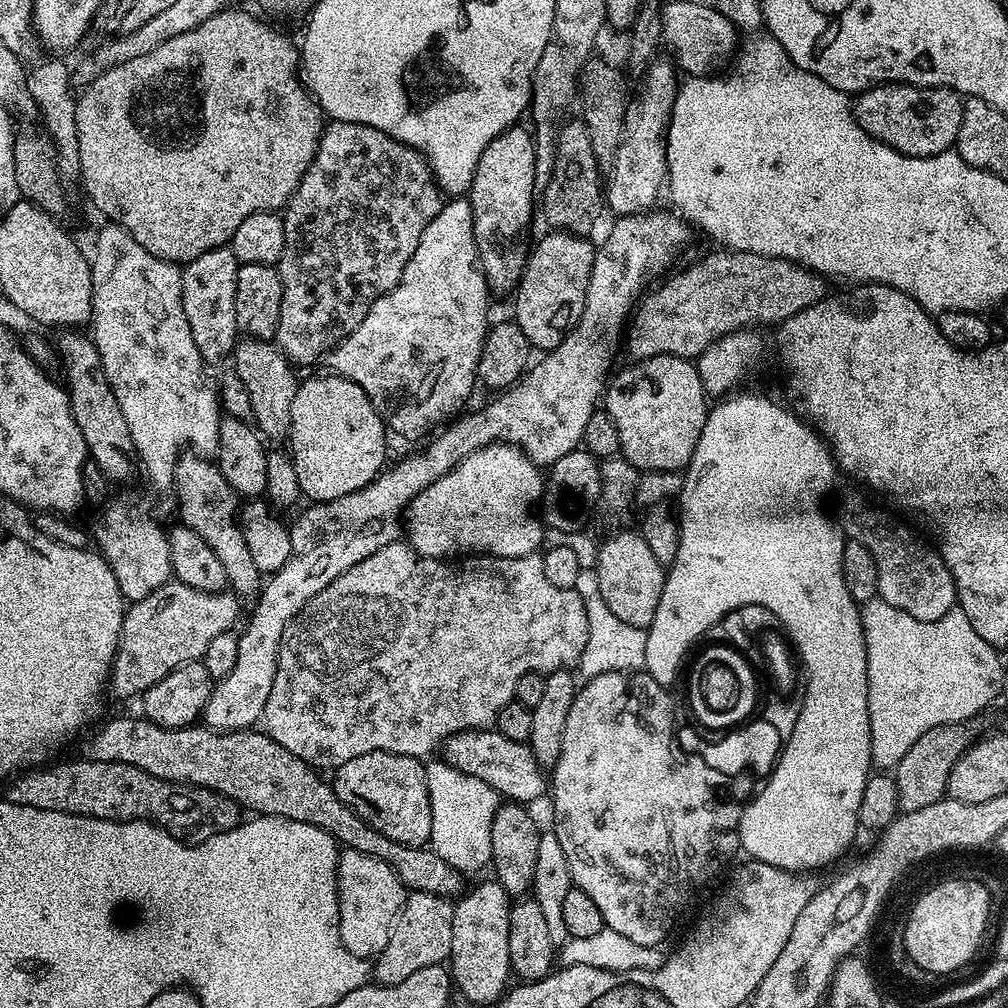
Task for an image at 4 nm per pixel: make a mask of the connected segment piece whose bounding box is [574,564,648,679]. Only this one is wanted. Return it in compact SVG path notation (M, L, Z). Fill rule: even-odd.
M583 565L578 572L574 589L586 606L587 642L586 649L580 656L578 670L585 679L592 679L598 674L619 671L637 671L643 669L646 658L647 631L636 626L629 626L622 618L617 618L606 605L606 600L599 589L598 574L595 565Z

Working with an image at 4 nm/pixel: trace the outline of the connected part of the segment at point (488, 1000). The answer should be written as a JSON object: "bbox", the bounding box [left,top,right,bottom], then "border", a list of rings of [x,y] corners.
{"bbox":[450,878,510,1005],"border":[[[488,878],[481,884],[467,889],[452,905],[452,955],[450,957],[450,977],[455,989],[461,992],[472,1004],[495,1005],[496,1001],[504,995],[510,984],[510,897],[505,888],[495,878]]]}

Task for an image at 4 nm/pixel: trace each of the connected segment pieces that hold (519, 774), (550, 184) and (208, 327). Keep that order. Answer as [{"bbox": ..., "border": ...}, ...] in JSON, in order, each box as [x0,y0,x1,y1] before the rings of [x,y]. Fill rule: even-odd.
[{"bbox":[442,728,546,806],"border":[[[471,728],[465,732],[456,732],[449,736],[442,744],[443,763],[454,766],[462,770],[462,774],[470,774],[482,782],[486,782],[495,792],[500,793],[501,797],[507,798],[512,802],[519,802],[525,806],[531,805],[531,800],[536,800],[546,792],[546,772],[541,768],[540,763],[534,758],[534,754],[528,748],[527,743],[519,744],[510,738],[506,738],[502,733],[495,730],[481,730]]]},{"bbox":[540,119,604,236],"border":[[[583,119],[561,123],[556,133],[554,170],[540,194],[542,214],[551,229],[583,236],[590,234],[604,208],[601,168],[590,146],[590,130],[586,130]]]},{"bbox":[181,246,240,364],"border":[[[225,246],[206,251],[183,267],[181,276],[182,302],[187,321],[190,322],[194,344],[205,363],[212,364],[235,351],[240,334],[234,310],[234,293],[237,290],[239,264],[231,247]]]}]

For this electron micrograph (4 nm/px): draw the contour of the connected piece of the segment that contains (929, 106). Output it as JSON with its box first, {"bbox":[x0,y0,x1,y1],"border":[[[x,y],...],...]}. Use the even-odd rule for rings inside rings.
{"bbox":[854,84,964,156],"border":[[[876,84],[859,93],[854,100],[858,126],[874,139],[898,150],[903,156],[933,156],[949,151],[958,138],[958,126],[962,126],[964,100],[952,88],[923,88],[920,84]]]}

